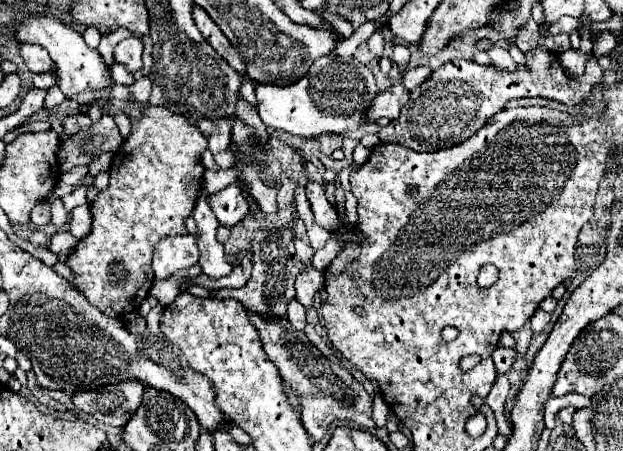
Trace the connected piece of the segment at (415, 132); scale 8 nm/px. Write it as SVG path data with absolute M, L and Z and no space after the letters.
M534 47L526 59L526 65L518 65L514 71L500 69L496 65L478 65L466 59L448 61L410 93L400 117L382 127L378 137L382 143L400 143L414 151L438 151L454 147L482 129L484 123L502 111L510 99L550 97L566 105L578 105L588 99L590 89L596 87L600 79L602 69L594 53L586 55L584 75L570 77L560 63L560 57L546 47Z

